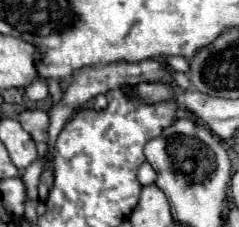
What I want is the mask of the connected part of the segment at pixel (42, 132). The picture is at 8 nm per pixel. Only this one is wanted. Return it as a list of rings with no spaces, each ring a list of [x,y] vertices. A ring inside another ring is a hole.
[[[24,110],[18,116],[18,122],[34,138],[36,148],[38,148],[38,156],[44,156],[44,152],[48,150],[48,146],[46,146],[46,140],[48,140],[48,114],[44,110]]]

